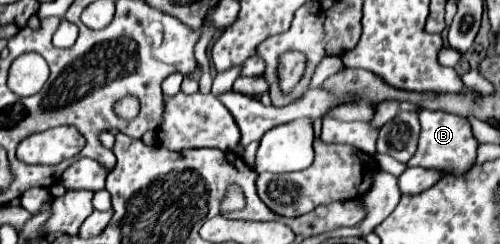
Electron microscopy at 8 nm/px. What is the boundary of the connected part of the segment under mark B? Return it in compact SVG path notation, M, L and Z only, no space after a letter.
M422 109L420 111L420 125L422 125L422 133L420 133L418 151L408 161L408 167L440 169L440 171L452 173L452 175L460 175L472 167L478 141L472 137L472 129L464 117L454 115L454 113L446 113L446 111Z

